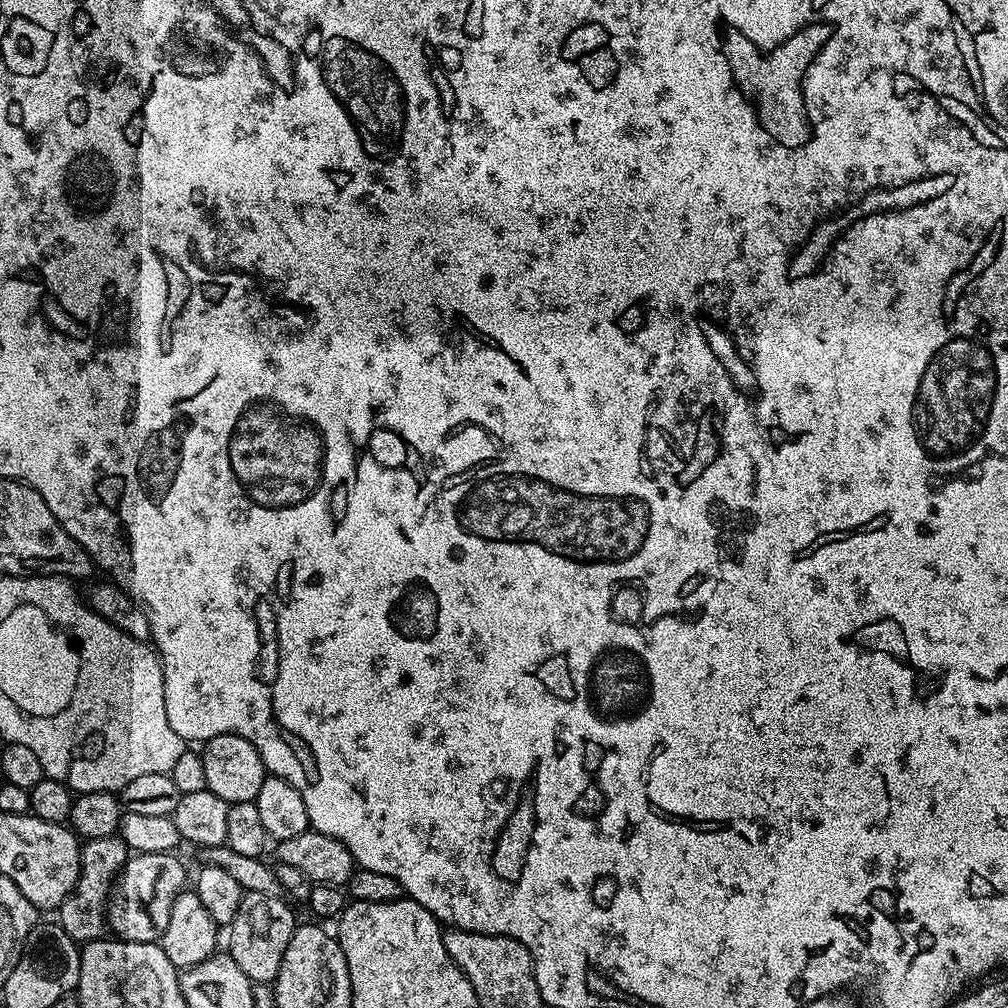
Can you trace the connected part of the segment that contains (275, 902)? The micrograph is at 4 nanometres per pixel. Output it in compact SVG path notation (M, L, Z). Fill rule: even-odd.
M245 891L242 902L238 906L238 914L234 914L234 922L227 929L227 955L238 962L242 974L255 984L271 985L278 974L278 966L282 966L282 954L286 954L286 946L290 946L290 938L294 934L298 917L292 913L293 905L287 899L271 896L266 893Z

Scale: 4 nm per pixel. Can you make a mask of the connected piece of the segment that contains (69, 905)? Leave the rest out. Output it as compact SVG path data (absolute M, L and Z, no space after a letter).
M119 835L110 838L98 838L87 841L80 849L80 873L74 890L61 902L58 909L58 923L70 938L77 942L99 940L106 932L108 898L112 895L112 886L130 855Z

